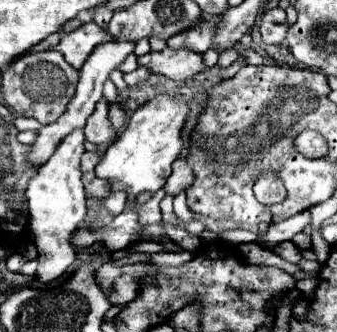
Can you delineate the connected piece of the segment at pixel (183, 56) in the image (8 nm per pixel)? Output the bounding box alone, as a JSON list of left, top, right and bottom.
[137,47,203,81]

